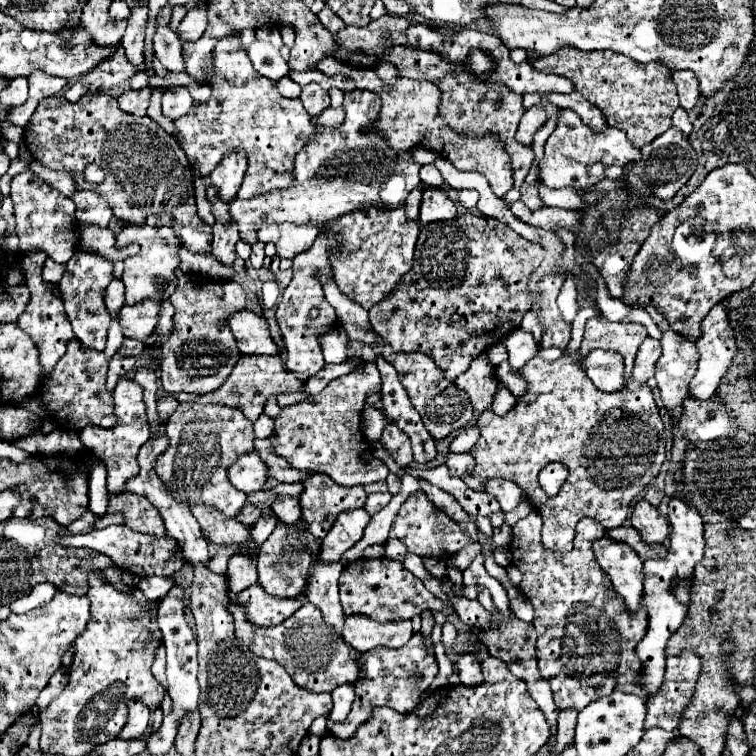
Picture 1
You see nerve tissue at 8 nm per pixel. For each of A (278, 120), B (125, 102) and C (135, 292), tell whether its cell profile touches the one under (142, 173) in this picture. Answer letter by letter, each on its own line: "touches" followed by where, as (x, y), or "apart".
A: touches (185, 154)
B: touches (126, 112)
C: touches (160, 226)

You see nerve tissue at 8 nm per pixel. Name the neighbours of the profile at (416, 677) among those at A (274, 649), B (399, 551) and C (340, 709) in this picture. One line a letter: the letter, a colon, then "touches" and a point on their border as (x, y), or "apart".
A: touches (360, 669)
B: apart
C: touches (348, 712)

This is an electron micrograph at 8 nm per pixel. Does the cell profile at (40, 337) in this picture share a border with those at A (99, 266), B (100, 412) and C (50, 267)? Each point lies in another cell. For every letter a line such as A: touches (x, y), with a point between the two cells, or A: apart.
A: touches (67, 317)
B: touches (60, 358)
C: touches (42, 270)

